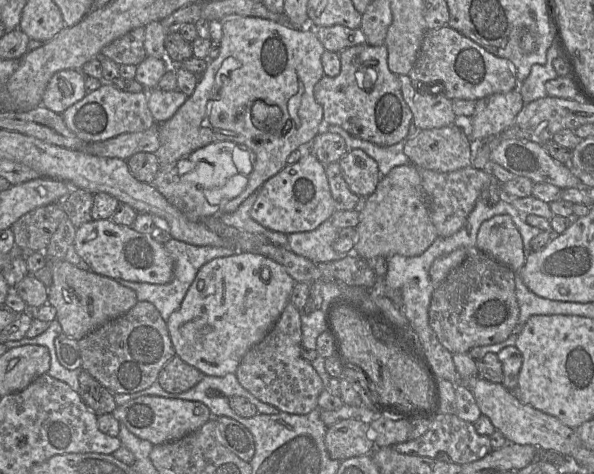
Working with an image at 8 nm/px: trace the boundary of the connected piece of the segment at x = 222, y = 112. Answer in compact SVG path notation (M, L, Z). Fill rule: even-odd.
M226 17L221 21L223 37L218 57L210 60L203 78L197 82L195 90L172 118L157 123L160 147L155 152L160 167L174 167L177 162L195 150L213 142L232 141L246 147L253 156L253 170L244 191L230 200L221 214L232 213L263 184L287 165L288 156L300 146L309 146L321 132L323 109L314 96L314 86L325 75L321 57L325 51L316 32L311 27L296 28L285 21L274 21L259 17ZM238 99L250 100L247 107L235 107ZM262 100L267 105L276 105L282 111L280 120L269 130L258 129L252 124L251 102Z

